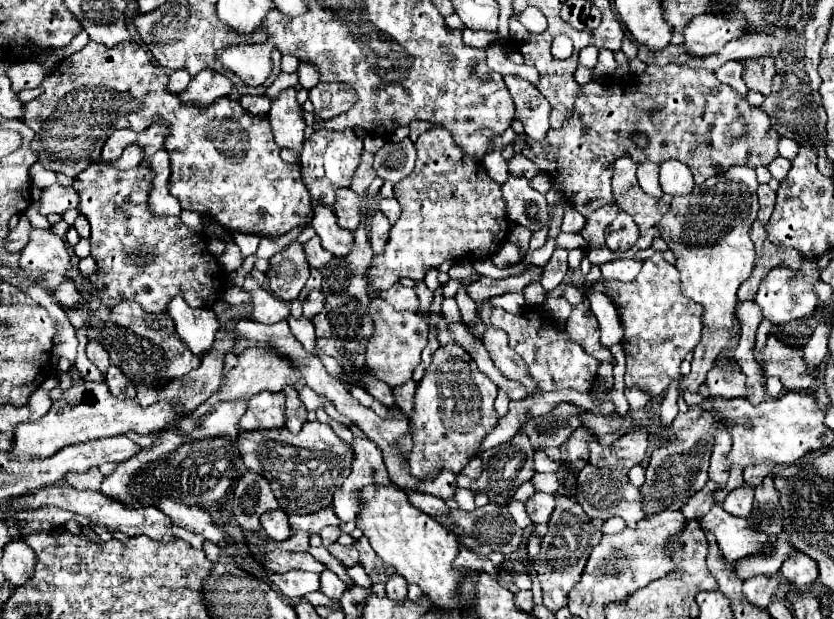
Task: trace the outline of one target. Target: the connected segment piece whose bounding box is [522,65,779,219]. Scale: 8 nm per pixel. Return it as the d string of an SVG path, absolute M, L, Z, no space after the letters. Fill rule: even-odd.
M649 65L641 75L627 75L623 79L609 77L605 81L591 81L581 85L581 95L577 95L577 105L573 105L573 117L565 121L561 129L549 129L545 139L533 141L527 137L530 149L522 154L537 165L541 173L547 173L553 185L565 195L565 201L571 203L585 219L599 207L613 203L611 177L613 177L613 161L629 153L637 163L653 161L661 163L667 159L681 159L693 171L695 183L703 183L709 177L715 177L727 171L733 165L769 165L777 153L779 133L771 129L769 117L759 107L747 103L735 89L721 83L713 71L707 69L689 69L685 65ZM639 131L649 137L649 145L645 151L637 151L637 147L629 141L629 133Z

